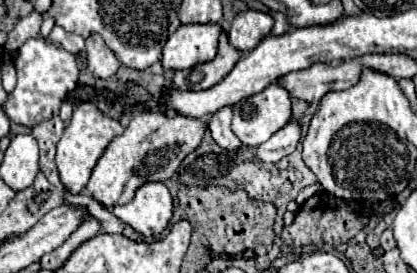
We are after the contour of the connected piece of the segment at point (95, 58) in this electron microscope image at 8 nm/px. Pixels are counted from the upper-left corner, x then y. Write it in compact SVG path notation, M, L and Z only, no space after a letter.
M91 34L85 40L85 52L87 52L87 68L97 78L109 78L117 72L119 60L115 54L107 48L103 38L99 34Z

